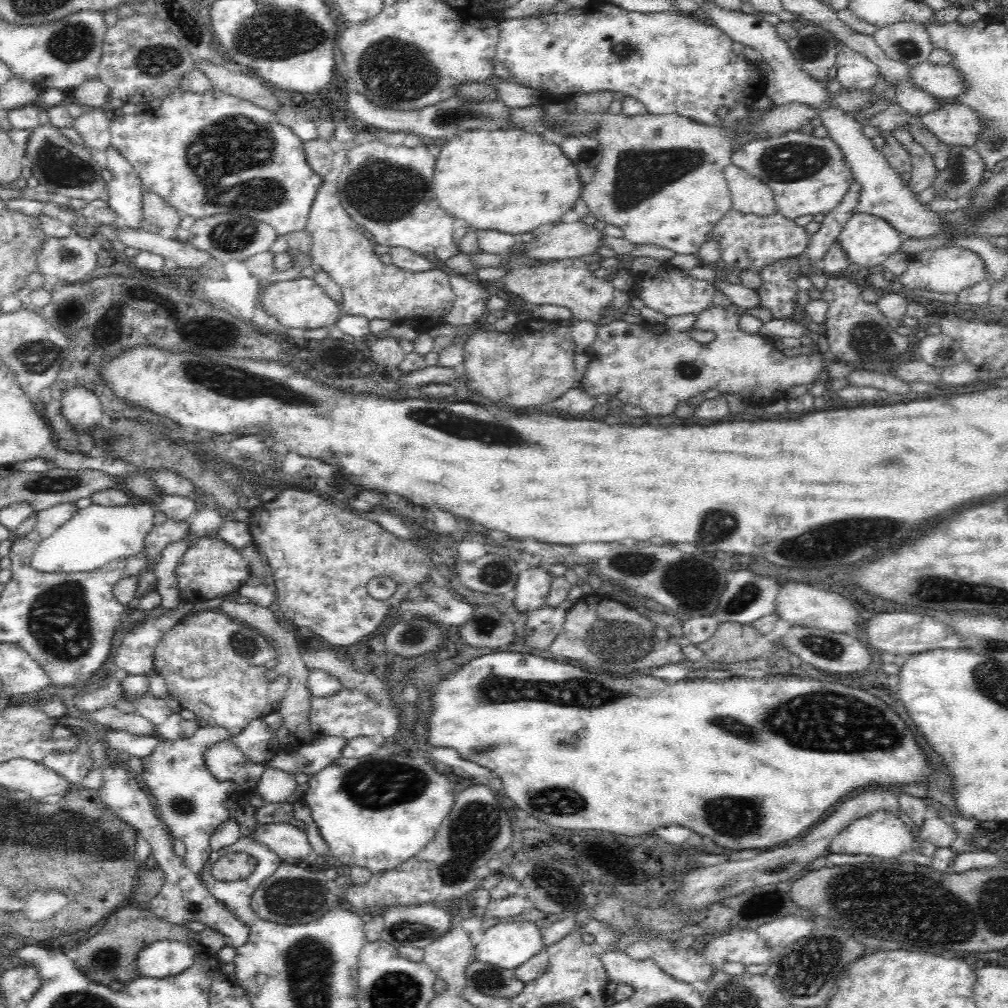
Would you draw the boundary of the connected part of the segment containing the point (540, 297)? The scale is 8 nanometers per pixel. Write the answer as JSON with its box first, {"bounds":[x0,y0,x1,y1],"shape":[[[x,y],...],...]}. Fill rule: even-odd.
{"bounds":[504,259,614,324],"shape":[[[564,259],[551,261],[549,265],[540,267],[526,267],[519,265],[505,265],[511,269],[511,274],[504,280],[504,287],[530,304],[544,306],[564,306],[571,310],[572,318],[576,321],[587,320],[599,324],[603,319],[603,308],[610,305],[614,288],[610,281],[601,281],[588,271],[588,264],[580,259]]]}

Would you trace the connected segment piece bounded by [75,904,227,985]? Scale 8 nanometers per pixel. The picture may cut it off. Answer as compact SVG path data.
M126 904L103 921L104 928L84 944L78 946L78 957L75 960L80 970L83 970L90 981L108 985L114 980L130 982L136 980L136 957L146 946L162 940L176 940L194 948L197 952L207 954L214 959L216 953L225 948L225 937L214 928L204 928L202 932L193 932L186 923L174 924L153 914L146 906Z

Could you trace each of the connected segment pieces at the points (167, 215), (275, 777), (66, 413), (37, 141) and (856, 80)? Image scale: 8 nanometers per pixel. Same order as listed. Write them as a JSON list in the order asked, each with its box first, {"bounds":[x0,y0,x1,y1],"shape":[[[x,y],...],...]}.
[{"bounds":[142,194,181,238],"shape":[[[154,194],[143,196],[142,220],[148,226],[154,226],[156,230],[168,230],[174,232],[171,238],[179,237],[178,228],[181,217],[166,201]]]},{"bounds":[254,768,304,803],"shape":[[[276,768],[264,769],[264,774],[257,782],[254,793],[259,794],[269,803],[279,803],[293,795],[296,801],[304,803],[304,793],[298,791],[295,775]]]},{"bounds":[61,386,104,434],"shape":[[[84,386],[68,389],[61,402],[64,419],[66,418],[79,434],[86,433],[86,430],[98,424],[104,412],[98,396]]]},{"bounds":[25,121,106,203],"shape":[[[50,121],[40,123],[31,131],[25,156],[31,162],[31,174],[38,179],[42,188],[50,192],[64,194],[68,198],[80,198],[79,200],[86,200],[89,203],[98,199],[101,190],[106,186],[102,179],[103,168],[92,157],[92,153],[86,147],[70,141]]]},{"bounds":[837,42,878,89],"shape":[[[842,42],[837,45],[837,80],[843,89],[872,89],[876,84],[878,68],[862,54],[847,48]]]}]

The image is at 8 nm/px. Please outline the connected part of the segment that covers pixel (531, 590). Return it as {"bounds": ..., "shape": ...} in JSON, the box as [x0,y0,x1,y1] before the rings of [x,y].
{"bounds":[512,567,552,613],"shape":[[[532,567],[518,573],[512,608],[529,613],[546,604],[552,575],[547,567]]]}

